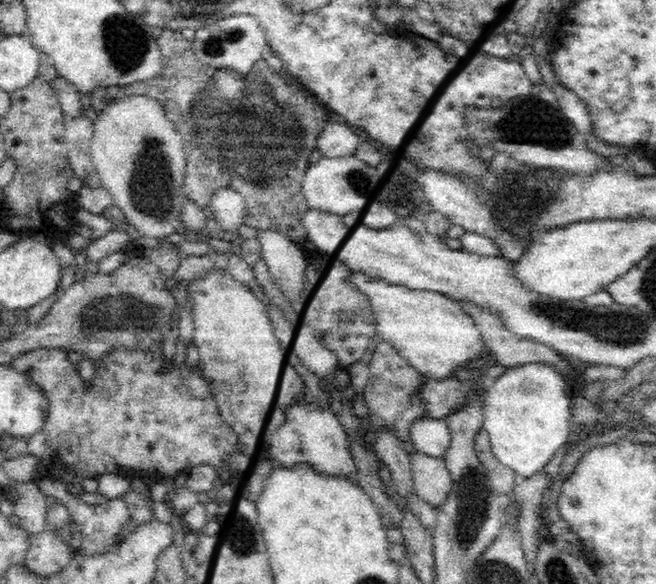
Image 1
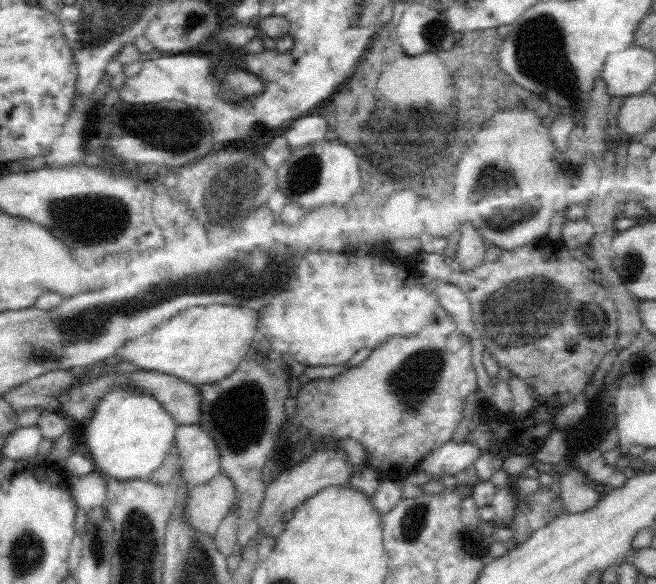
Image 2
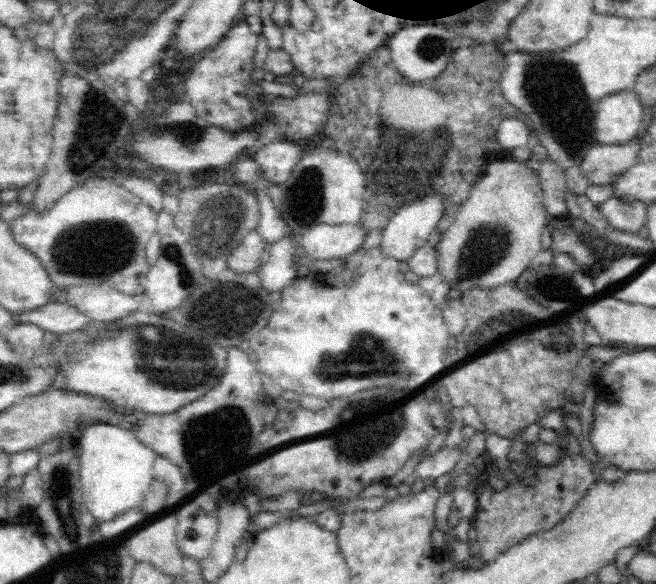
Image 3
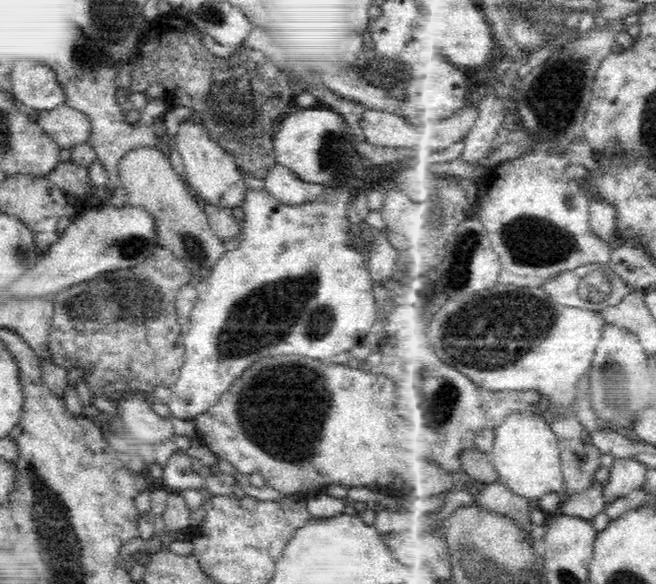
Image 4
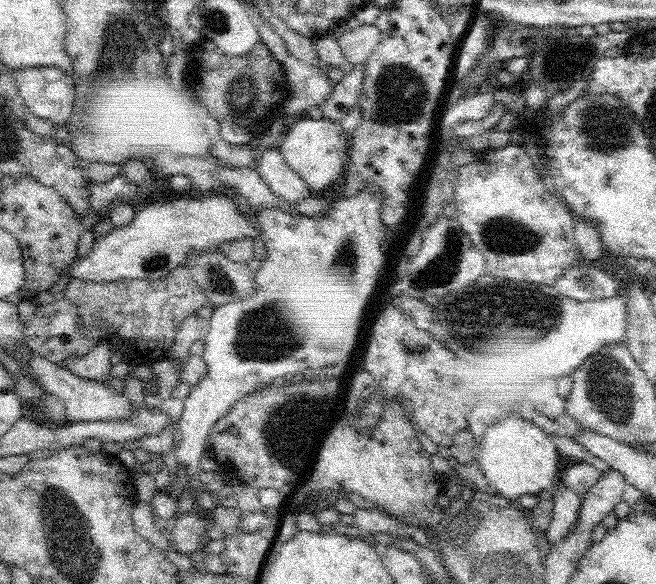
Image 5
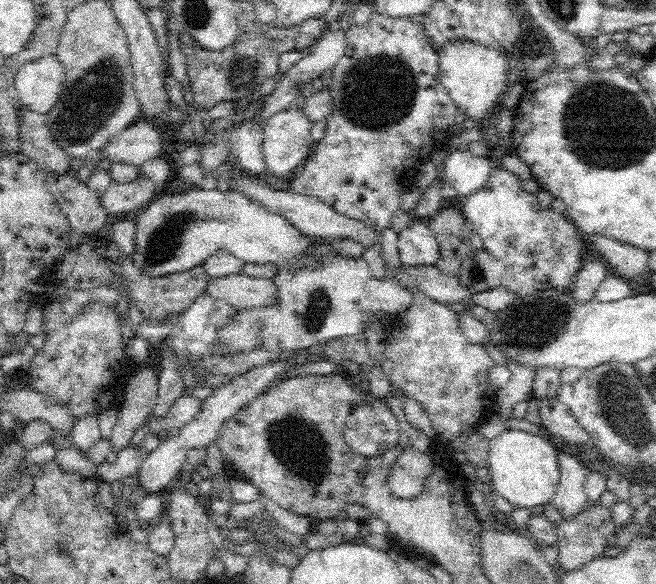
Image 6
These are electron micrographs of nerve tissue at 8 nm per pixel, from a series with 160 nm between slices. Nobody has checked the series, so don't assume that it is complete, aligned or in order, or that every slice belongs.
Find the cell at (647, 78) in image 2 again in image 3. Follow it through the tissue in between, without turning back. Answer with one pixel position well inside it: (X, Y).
(618, 116)

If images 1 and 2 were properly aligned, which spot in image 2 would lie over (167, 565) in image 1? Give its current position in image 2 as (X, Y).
(505, 559)

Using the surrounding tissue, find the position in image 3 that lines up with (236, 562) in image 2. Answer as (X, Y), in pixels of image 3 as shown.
(201, 571)

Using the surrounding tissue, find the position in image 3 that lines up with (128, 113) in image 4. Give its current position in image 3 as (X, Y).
(517, 151)

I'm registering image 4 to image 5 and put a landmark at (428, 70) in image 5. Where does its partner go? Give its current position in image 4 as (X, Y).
(412, 58)

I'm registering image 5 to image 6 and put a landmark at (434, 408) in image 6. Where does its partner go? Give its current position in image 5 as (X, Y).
(414, 401)

